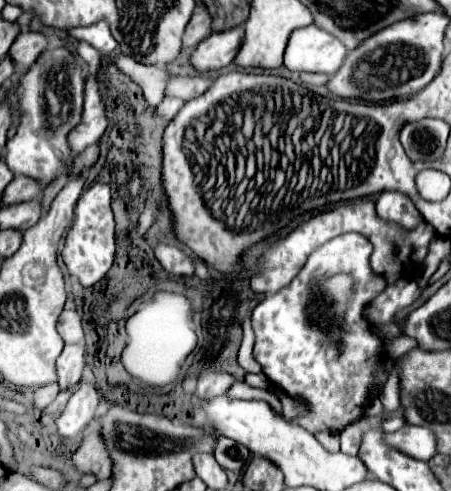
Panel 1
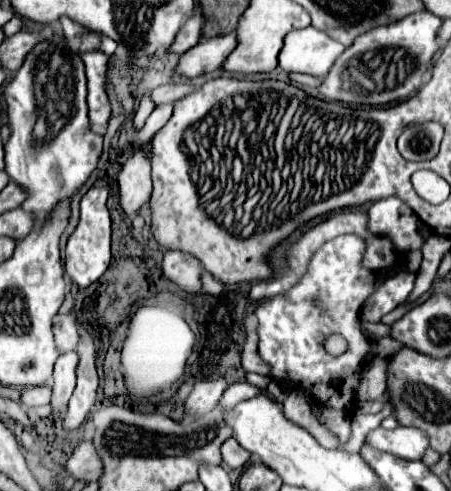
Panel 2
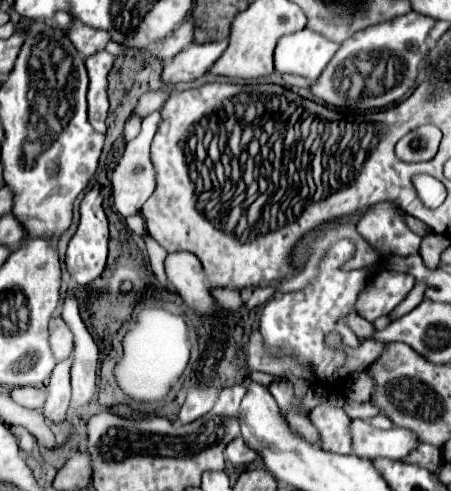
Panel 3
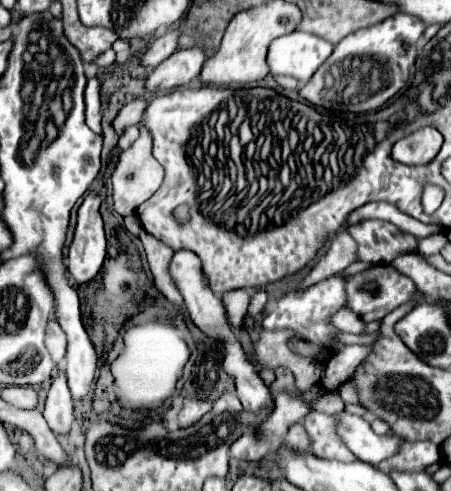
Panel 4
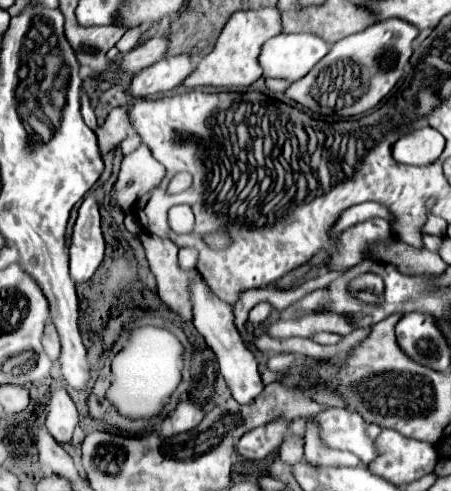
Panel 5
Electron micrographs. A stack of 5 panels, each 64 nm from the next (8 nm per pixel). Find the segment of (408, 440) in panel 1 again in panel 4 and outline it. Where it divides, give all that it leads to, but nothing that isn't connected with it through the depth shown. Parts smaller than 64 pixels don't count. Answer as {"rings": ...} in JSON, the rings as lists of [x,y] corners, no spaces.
{"rings":[[[342,410],[336,414],[336,418],[338,418],[336,434],[350,448],[350,452],[354,452],[354,456],[362,462],[378,464],[380,460],[386,460],[388,456],[396,454],[396,450],[400,448],[400,440],[402,440],[400,436],[392,432],[390,436],[374,434],[368,420],[364,420],[362,416]]]}

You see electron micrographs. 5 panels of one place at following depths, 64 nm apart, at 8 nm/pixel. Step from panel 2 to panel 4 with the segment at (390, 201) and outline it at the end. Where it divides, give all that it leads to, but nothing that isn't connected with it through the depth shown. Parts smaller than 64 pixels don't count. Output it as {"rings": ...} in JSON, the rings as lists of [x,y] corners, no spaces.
{"rings":[[[364,220],[348,226],[348,234],[356,240],[358,262],[390,264],[396,256],[408,254],[418,240],[412,234],[400,232],[394,224],[384,220]]]}

